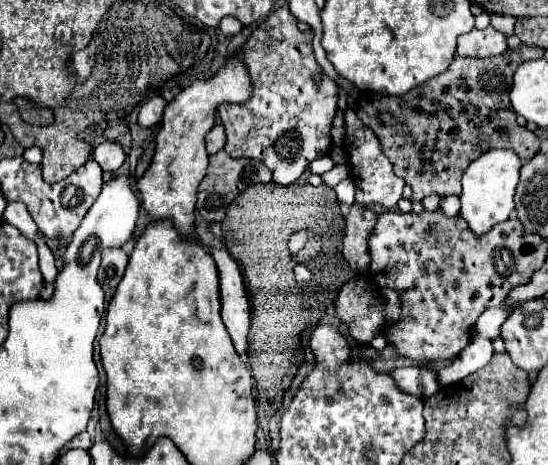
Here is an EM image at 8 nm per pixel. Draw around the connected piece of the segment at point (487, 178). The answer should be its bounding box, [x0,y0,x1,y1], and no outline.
[459,150,521,236]

